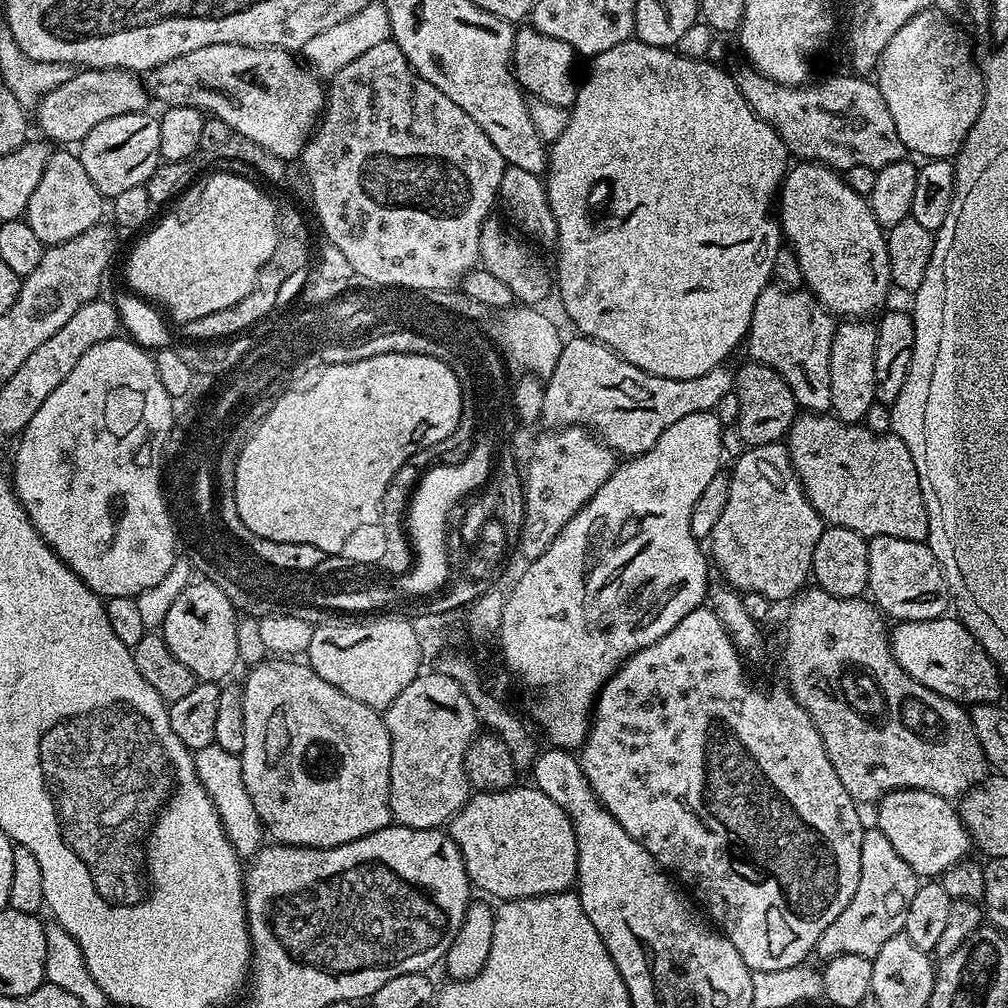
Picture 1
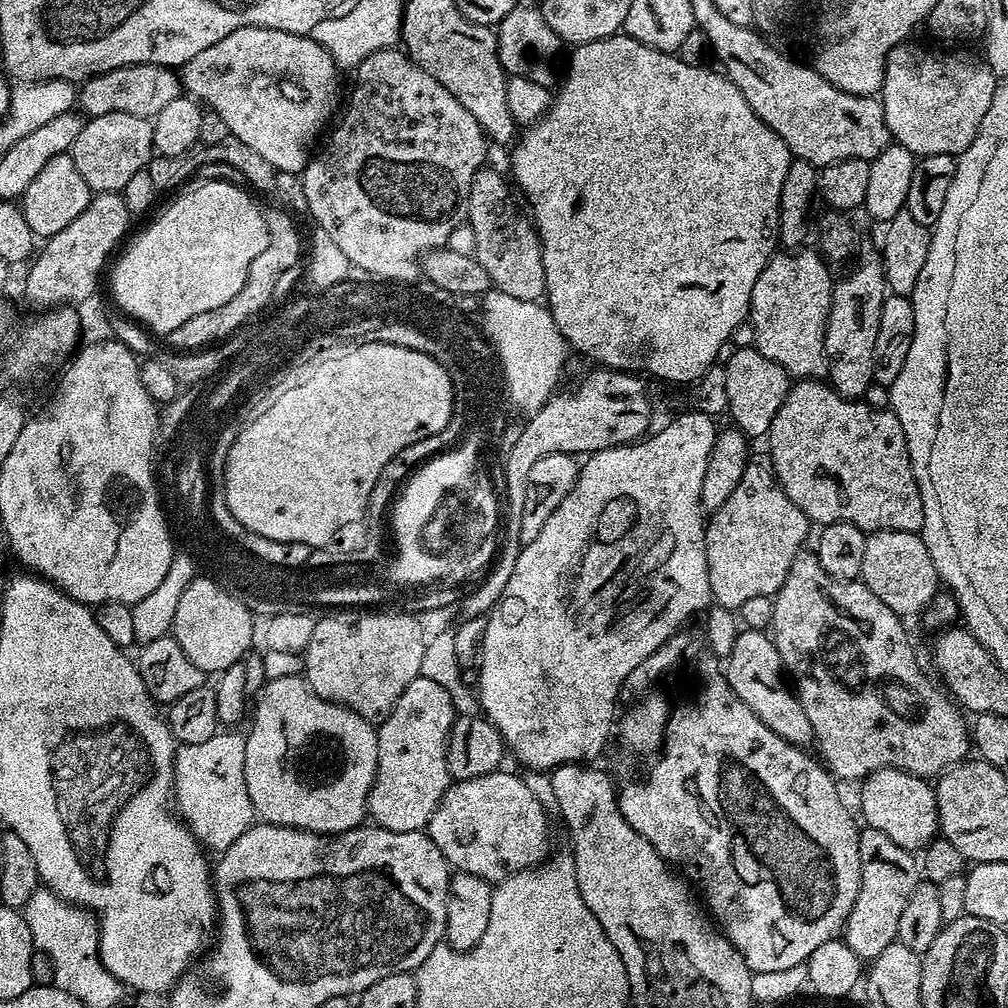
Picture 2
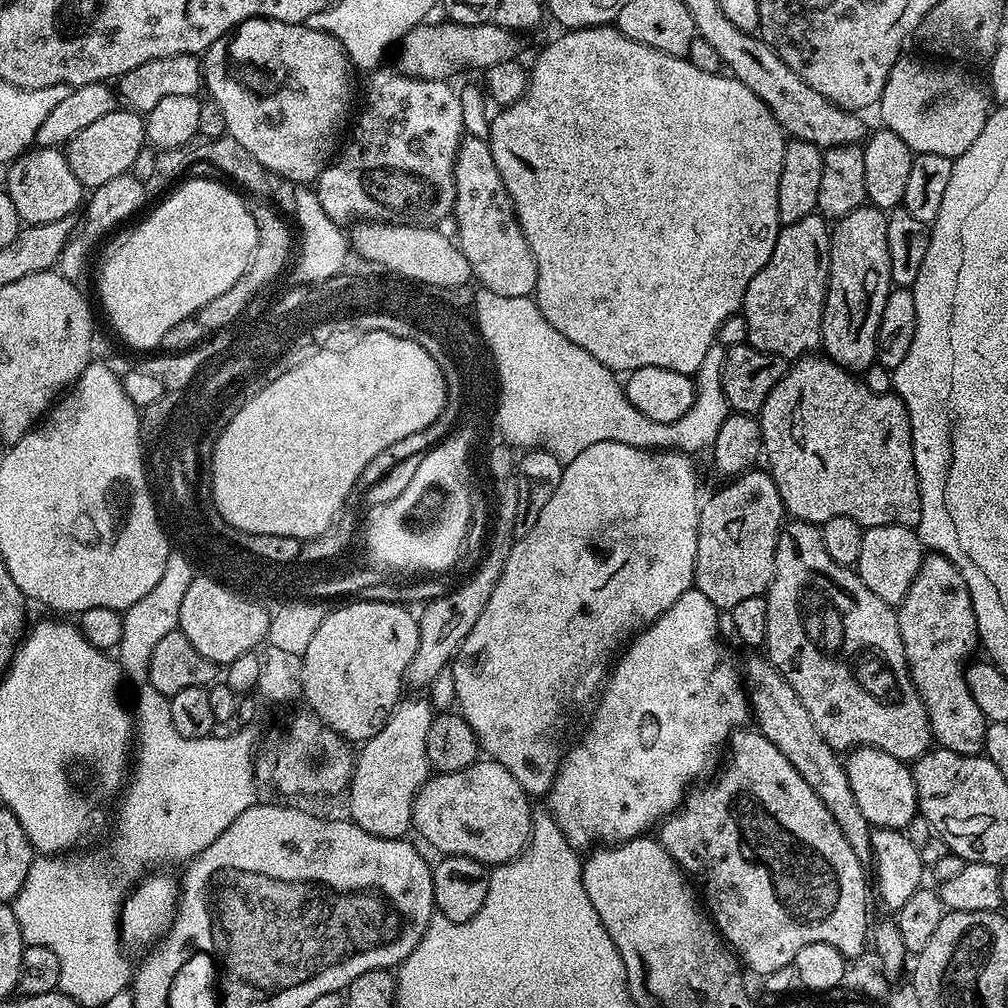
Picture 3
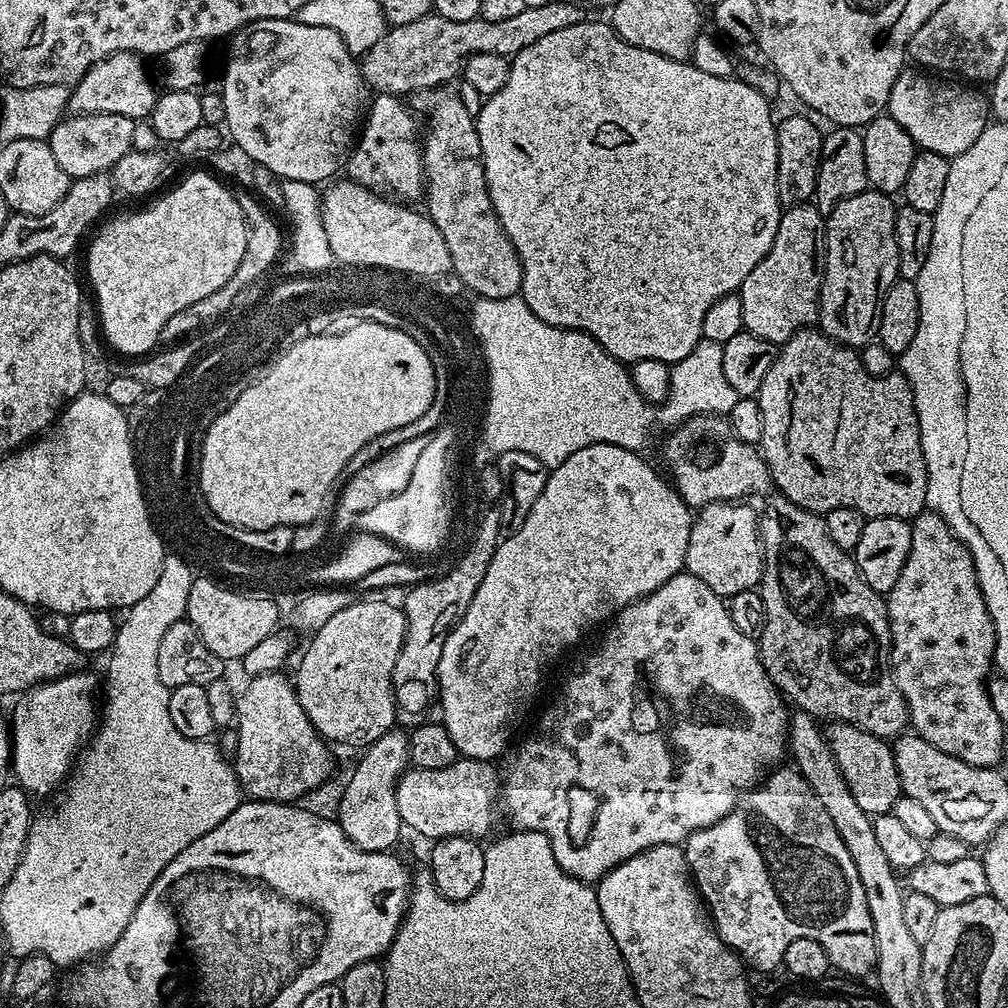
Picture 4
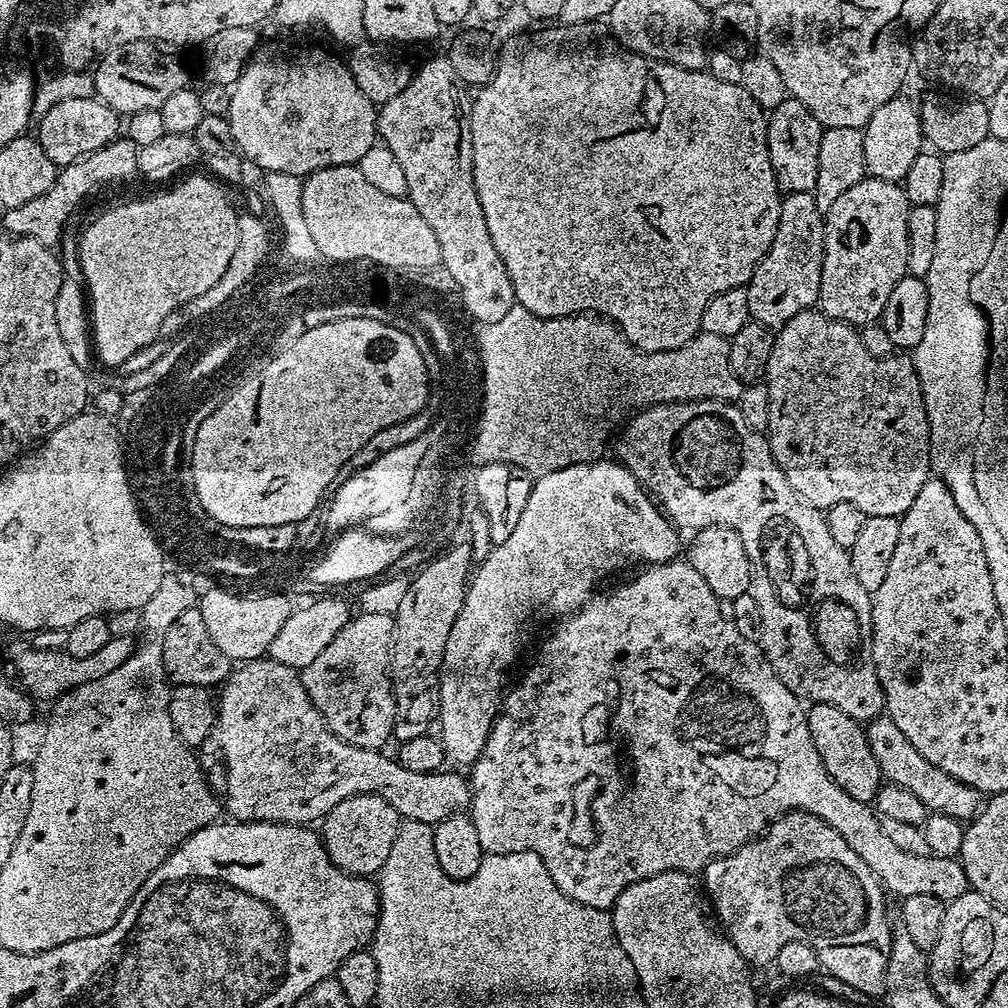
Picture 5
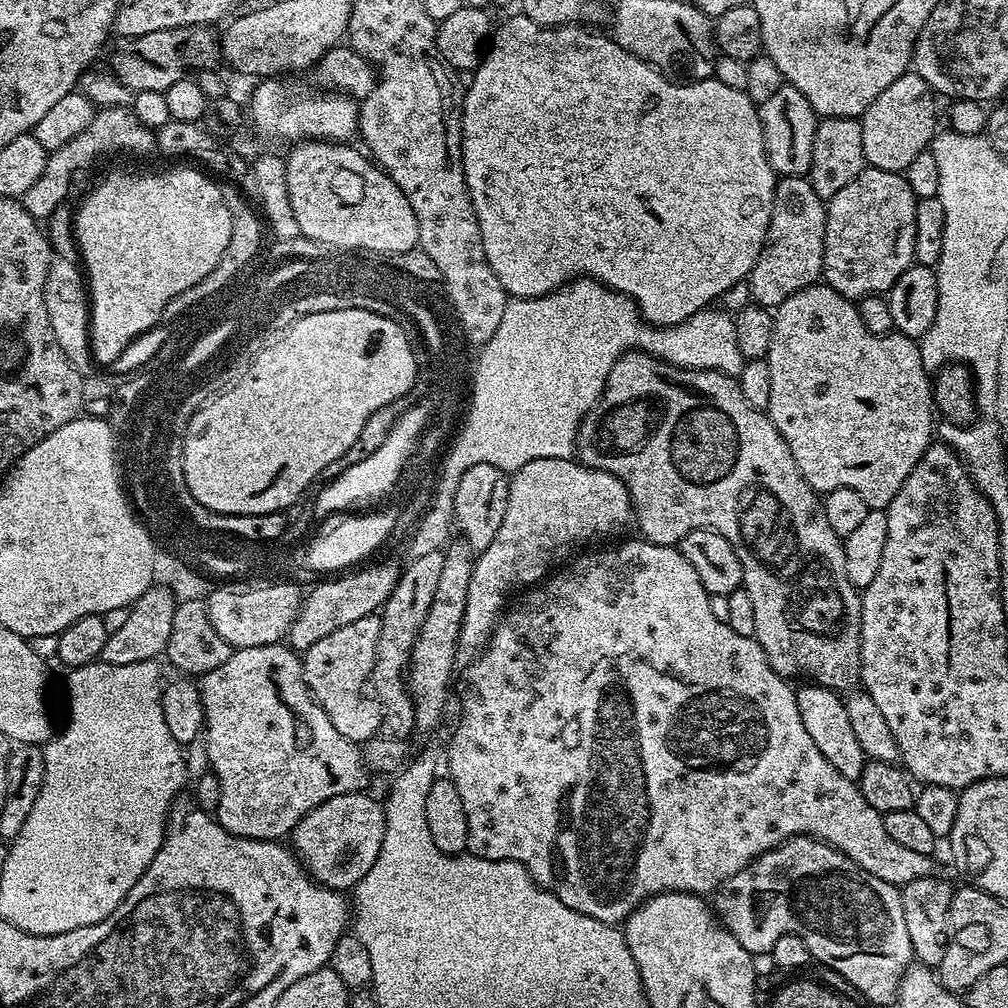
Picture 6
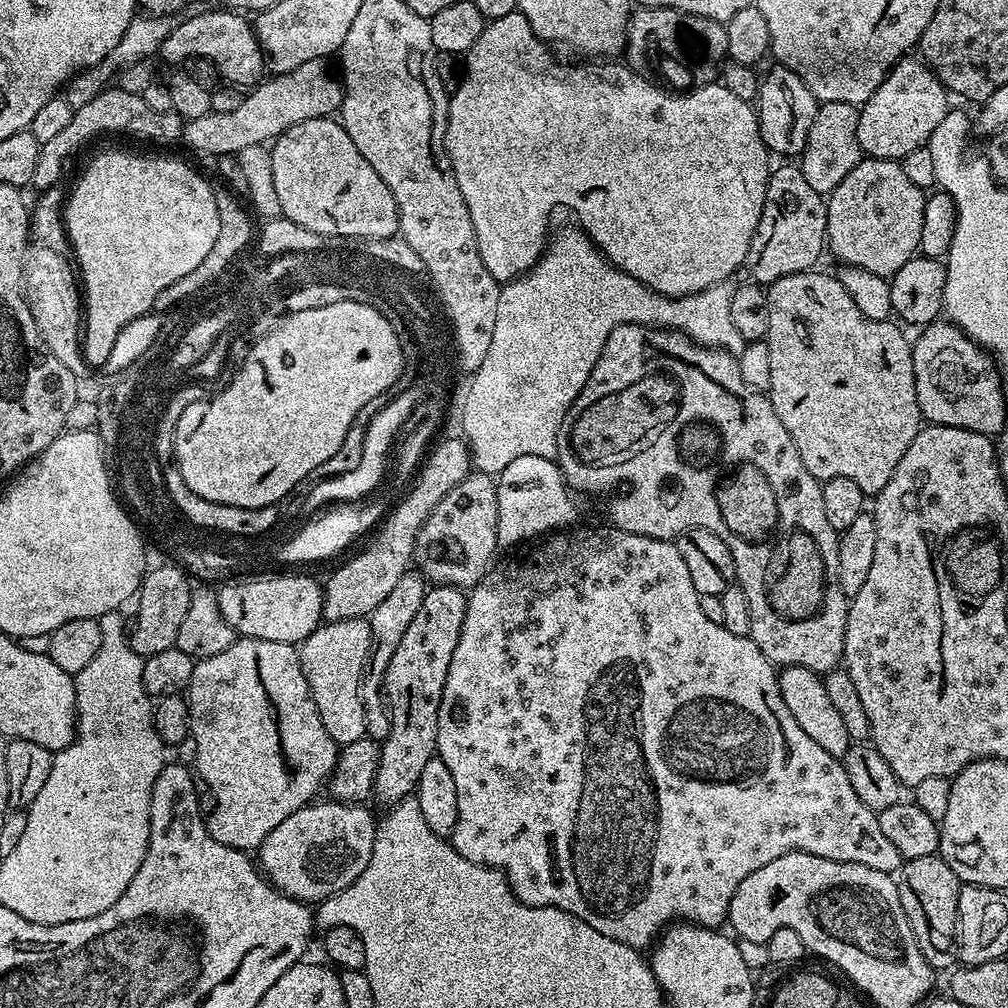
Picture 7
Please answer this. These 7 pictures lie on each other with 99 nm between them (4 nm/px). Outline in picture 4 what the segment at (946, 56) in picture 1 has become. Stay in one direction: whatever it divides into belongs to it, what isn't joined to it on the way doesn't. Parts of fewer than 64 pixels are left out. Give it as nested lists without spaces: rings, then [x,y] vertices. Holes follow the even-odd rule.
[[[905,70],[901,72],[900,77],[894,82],[894,86],[890,90],[890,98],[888,99],[887,115],[894,118],[894,122],[898,122],[898,126],[902,126],[902,130],[906,130],[906,134],[910,134],[910,138],[915,142],[917,149],[925,152],[933,152],[934,154],[942,154],[946,157],[954,157],[962,154],[966,150],[970,150],[970,146],[974,146],[974,142],[978,142],[978,134],[982,134],[984,128],[990,124],[990,100],[987,95],[984,96],[983,91],[977,90],[975,87],[969,86],[964,82],[953,82],[948,78],[937,78],[935,75],[929,74],[924,70]]]

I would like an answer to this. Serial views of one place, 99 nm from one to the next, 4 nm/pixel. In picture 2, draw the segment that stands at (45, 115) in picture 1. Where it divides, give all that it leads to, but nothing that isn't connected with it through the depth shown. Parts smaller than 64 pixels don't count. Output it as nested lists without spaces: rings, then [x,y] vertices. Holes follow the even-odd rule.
[[[127,64],[85,81],[78,92],[78,104],[89,117],[102,114],[134,114],[154,118],[182,94],[182,80],[173,69],[161,64]]]

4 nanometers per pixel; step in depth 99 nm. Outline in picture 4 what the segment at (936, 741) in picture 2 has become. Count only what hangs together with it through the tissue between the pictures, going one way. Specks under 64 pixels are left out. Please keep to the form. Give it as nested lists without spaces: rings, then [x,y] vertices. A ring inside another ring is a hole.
[[[772,494],[758,519],[764,548],[764,573],[758,591],[766,606],[766,630],[758,647],[766,674],[801,712],[809,712],[824,722],[853,724],[881,738],[901,735],[910,721],[902,690],[898,690],[889,667],[892,635],[885,597],[866,586],[855,559],[834,546],[817,513],[800,508],[785,496]]]

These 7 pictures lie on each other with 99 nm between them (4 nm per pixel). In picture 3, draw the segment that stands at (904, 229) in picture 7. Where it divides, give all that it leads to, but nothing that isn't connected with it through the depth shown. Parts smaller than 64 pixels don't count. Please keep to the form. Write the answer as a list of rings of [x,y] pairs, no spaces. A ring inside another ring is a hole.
[[[865,206],[843,216],[830,232],[832,253],[820,342],[823,355],[853,374],[862,374],[876,363],[878,322],[882,322],[882,306],[886,306],[888,293],[894,287],[886,246],[887,225],[888,217],[881,209]]]

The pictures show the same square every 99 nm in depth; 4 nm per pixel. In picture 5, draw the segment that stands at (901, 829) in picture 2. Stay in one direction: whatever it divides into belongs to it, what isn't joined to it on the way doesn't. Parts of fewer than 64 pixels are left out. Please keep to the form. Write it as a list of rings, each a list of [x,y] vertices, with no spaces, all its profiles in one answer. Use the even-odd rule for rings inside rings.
[[[812,704],[807,713],[810,738],[814,738],[814,746],[818,750],[818,758],[822,758],[822,766],[826,766],[826,774],[830,774],[830,778],[850,794],[850,798],[858,798],[858,802],[863,804],[875,801],[882,777],[870,750],[870,742],[866,742],[865,725],[850,718],[850,714],[842,714],[838,706],[829,704]]]

